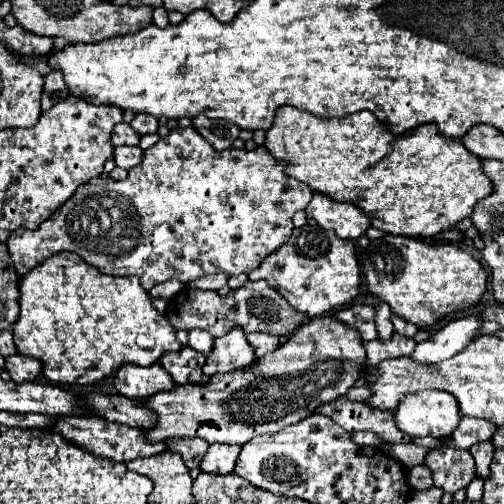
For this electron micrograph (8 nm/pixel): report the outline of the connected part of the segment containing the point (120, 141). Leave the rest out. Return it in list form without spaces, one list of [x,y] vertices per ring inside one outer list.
[[[119,122],[115,128],[113,128],[113,134],[111,134],[111,144],[113,146],[123,146],[123,144],[129,144],[129,146],[137,146],[139,144],[139,134],[125,122]]]

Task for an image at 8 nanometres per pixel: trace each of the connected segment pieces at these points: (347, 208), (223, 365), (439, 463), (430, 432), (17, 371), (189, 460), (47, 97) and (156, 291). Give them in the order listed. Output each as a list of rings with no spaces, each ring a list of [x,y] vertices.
[[[313,192],[313,200],[305,208],[305,214],[313,218],[321,228],[335,230],[339,238],[355,240],[369,228],[367,216],[351,202],[337,202],[321,192]]]
[[[235,326],[225,336],[215,338],[213,350],[207,354],[207,360],[203,364],[203,374],[213,376],[217,372],[231,372],[245,368],[255,362],[253,348],[245,340],[243,328]]]
[[[453,446],[431,450],[423,464],[433,472],[435,486],[449,494],[459,488],[467,488],[467,484],[475,478],[475,460],[469,450],[457,450]]]
[[[419,392],[419,396],[407,396],[395,410],[395,420],[401,432],[411,438],[451,436],[461,420],[457,400],[447,392]]]
[[[9,356],[5,358],[5,370],[9,372],[11,380],[21,384],[21,382],[29,382],[29,380],[35,380],[41,372],[43,364],[35,358],[27,358],[27,356]]]
[[[191,438],[191,440],[165,440],[165,446],[171,452],[179,452],[183,456],[183,462],[187,468],[197,468],[199,460],[203,458],[203,452],[207,450],[207,442],[199,440],[199,438]]]
[[[49,72],[45,76],[45,88],[43,88],[43,96],[41,96],[41,108],[49,110],[53,104],[57,104],[57,94],[59,92],[67,92],[67,86],[63,82],[63,74],[61,72]]]
[[[169,280],[169,282],[163,282],[163,284],[155,286],[149,294],[151,294],[151,296],[157,296],[157,298],[171,298],[171,296],[175,296],[181,288],[183,288],[183,284],[179,284],[177,280]]]

